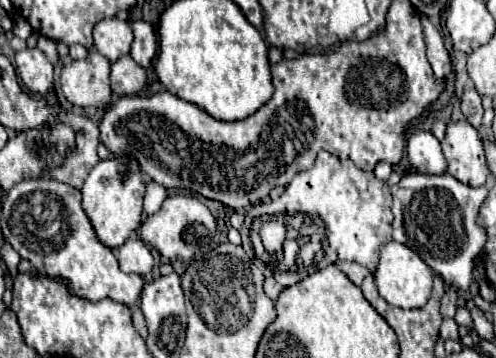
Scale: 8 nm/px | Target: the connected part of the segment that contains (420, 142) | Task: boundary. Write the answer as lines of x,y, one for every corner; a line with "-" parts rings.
425,130
415,132
407,142
407,156
415,172
419,174
445,174
447,172
447,160
443,158
443,152
439,150
439,140

